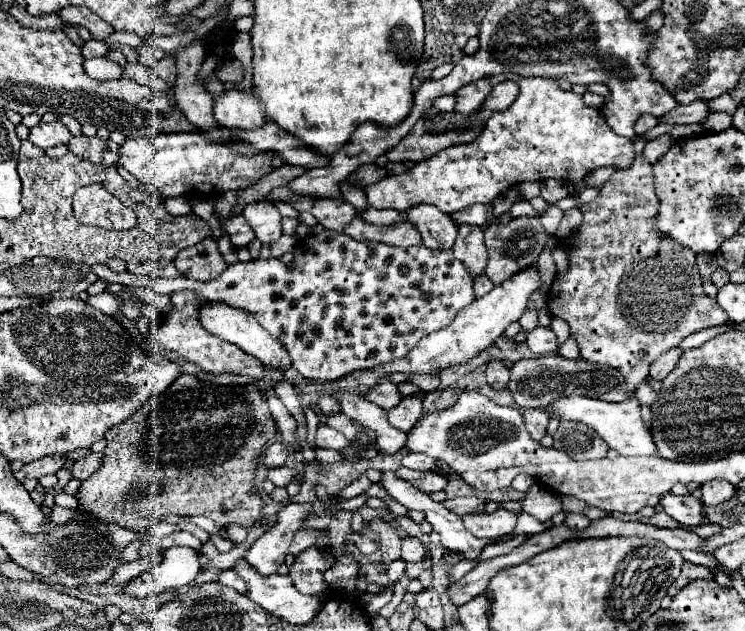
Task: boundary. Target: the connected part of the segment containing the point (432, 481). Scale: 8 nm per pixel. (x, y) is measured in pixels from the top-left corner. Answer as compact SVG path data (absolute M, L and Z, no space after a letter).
M400 468L400 470L396 470L396 476L400 476L402 480L408 480L422 492L444 490L446 484L448 484L448 476L446 474L438 474L438 472L421 472L410 470L410 468Z

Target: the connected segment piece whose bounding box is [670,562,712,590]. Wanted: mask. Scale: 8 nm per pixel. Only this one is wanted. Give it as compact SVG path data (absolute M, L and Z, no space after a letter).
M684 562L680 578L672 584L672 588L670 588L670 590L678 590L678 588L682 588L682 586L686 584L686 580L690 582L690 580L694 580L694 578L712 578L712 572L710 572L706 566L698 566L698 564Z

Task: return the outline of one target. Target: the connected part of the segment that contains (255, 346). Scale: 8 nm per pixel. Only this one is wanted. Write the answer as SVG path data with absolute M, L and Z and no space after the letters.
M208 300L202 304L200 308L200 324L212 334L218 336L220 340L226 340L230 344L236 344L238 348L250 352L252 356L256 356L262 364L270 366L270 368L290 368L290 356L288 352L280 346L280 340L272 338L256 320L252 312L246 312L242 308L230 308L228 304L222 302L214 302Z

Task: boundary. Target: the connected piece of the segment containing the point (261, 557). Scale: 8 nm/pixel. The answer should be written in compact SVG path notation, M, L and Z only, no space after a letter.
M308 502L284 504L276 514L274 526L270 526L248 550L248 564L262 576L276 574L278 566L284 562L294 534L302 528L302 522L306 520L310 510L312 504Z

